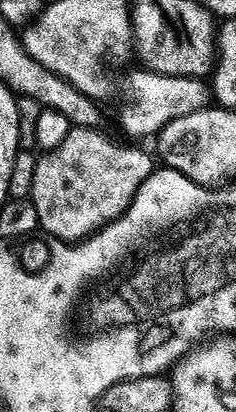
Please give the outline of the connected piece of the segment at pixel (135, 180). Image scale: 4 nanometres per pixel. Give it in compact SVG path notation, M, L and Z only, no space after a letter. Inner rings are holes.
M76 127L61 141L61 145L46 152L43 160L35 167L35 176L31 179L29 198L37 209L39 226L48 231L57 241L82 241L102 231L113 221L117 221L131 208L131 202L137 197L141 185L153 174L151 159L141 151L130 151L127 147L118 147L110 143L98 130L89 127Z

